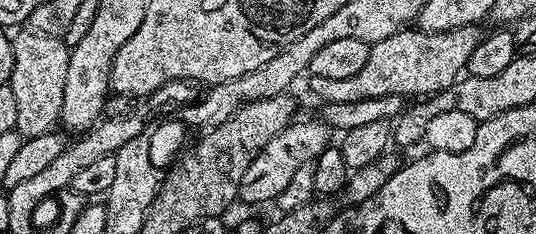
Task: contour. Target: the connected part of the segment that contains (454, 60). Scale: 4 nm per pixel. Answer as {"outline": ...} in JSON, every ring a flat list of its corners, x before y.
{"outline":[[478,24,461,26,457,30,445,30,444,32,420,32,414,27,404,27,403,31,393,34,389,38,381,38,381,42,371,45,369,59,365,61,365,67,353,78,317,78,311,76,311,92,320,96,323,104,340,104,341,102,361,102,361,98,385,98,385,94,397,94,404,98,426,98,435,95,436,92,453,86,455,81,464,75,469,54,477,50,477,46,483,41,484,29]]}

